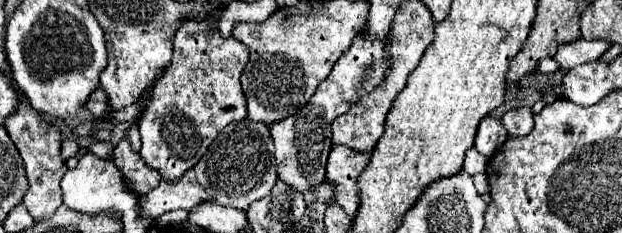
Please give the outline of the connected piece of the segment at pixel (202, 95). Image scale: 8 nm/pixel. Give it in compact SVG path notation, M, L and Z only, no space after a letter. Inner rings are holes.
M186 21L174 35L174 57L164 77L158 81L158 101L150 101L150 105L142 111L138 119L138 129L142 137L140 157L150 169L156 169L162 179L178 181L190 167L198 163L198 159L206 153L208 145L216 139L216 135L232 121L246 119L246 97L240 87L240 75L246 67L250 51L244 43L234 37L224 39L218 31L206 31L206 23Z

